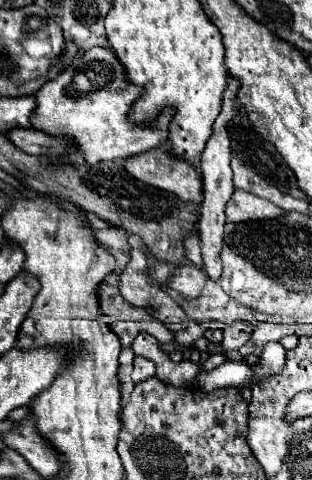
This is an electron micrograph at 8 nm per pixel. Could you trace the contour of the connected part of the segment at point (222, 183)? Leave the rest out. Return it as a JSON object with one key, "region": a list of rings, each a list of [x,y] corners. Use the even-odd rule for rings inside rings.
{"region":[[[232,77],[228,79],[228,89],[224,93],[224,105],[222,111],[218,115],[218,119],[214,121],[212,127],[212,137],[206,143],[206,149],[202,153],[202,161],[200,161],[200,171],[202,171],[202,203],[200,203],[200,245],[202,245],[202,257],[204,257],[204,265],[206,271],[210,275],[210,279],[218,279],[222,273],[222,261],[220,261],[220,247],[222,247],[222,235],[224,235],[224,205],[230,199],[230,195],[234,193],[234,185],[232,185],[232,169],[230,169],[230,139],[226,133],[226,123],[236,115],[236,89],[238,89],[238,81],[234,81]]]}

